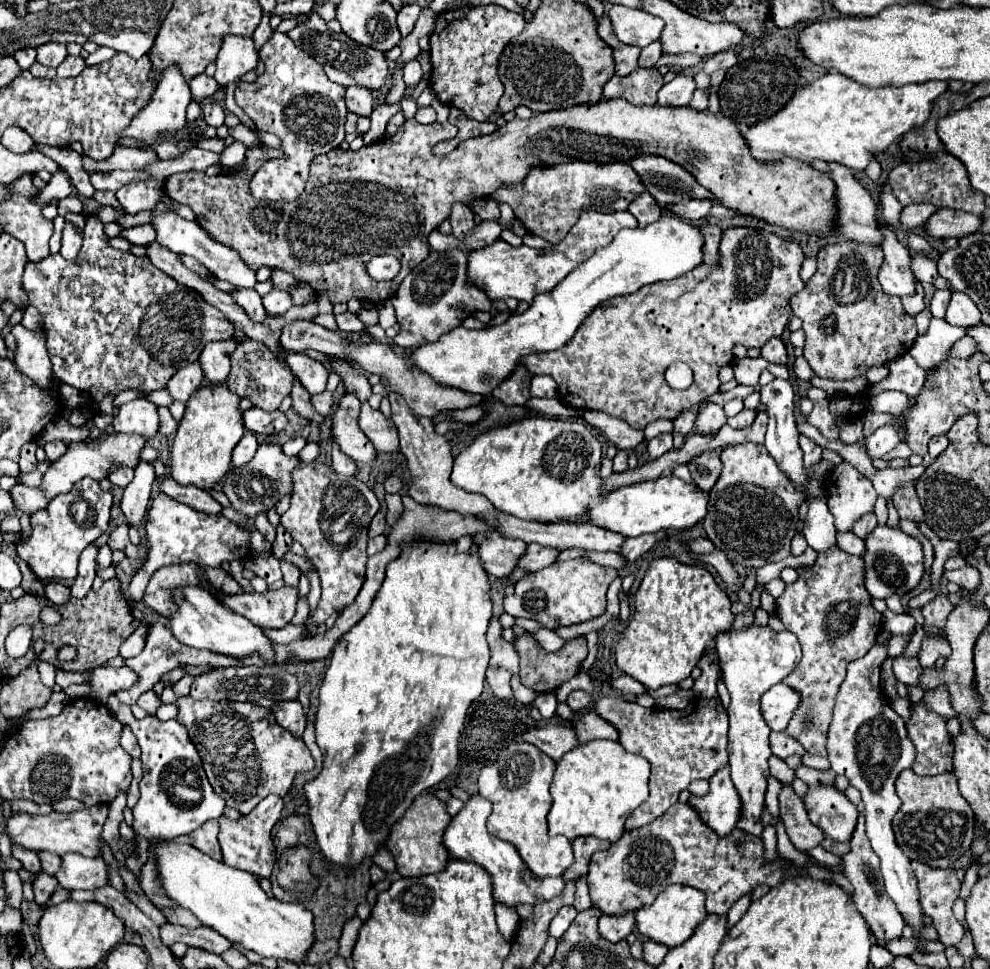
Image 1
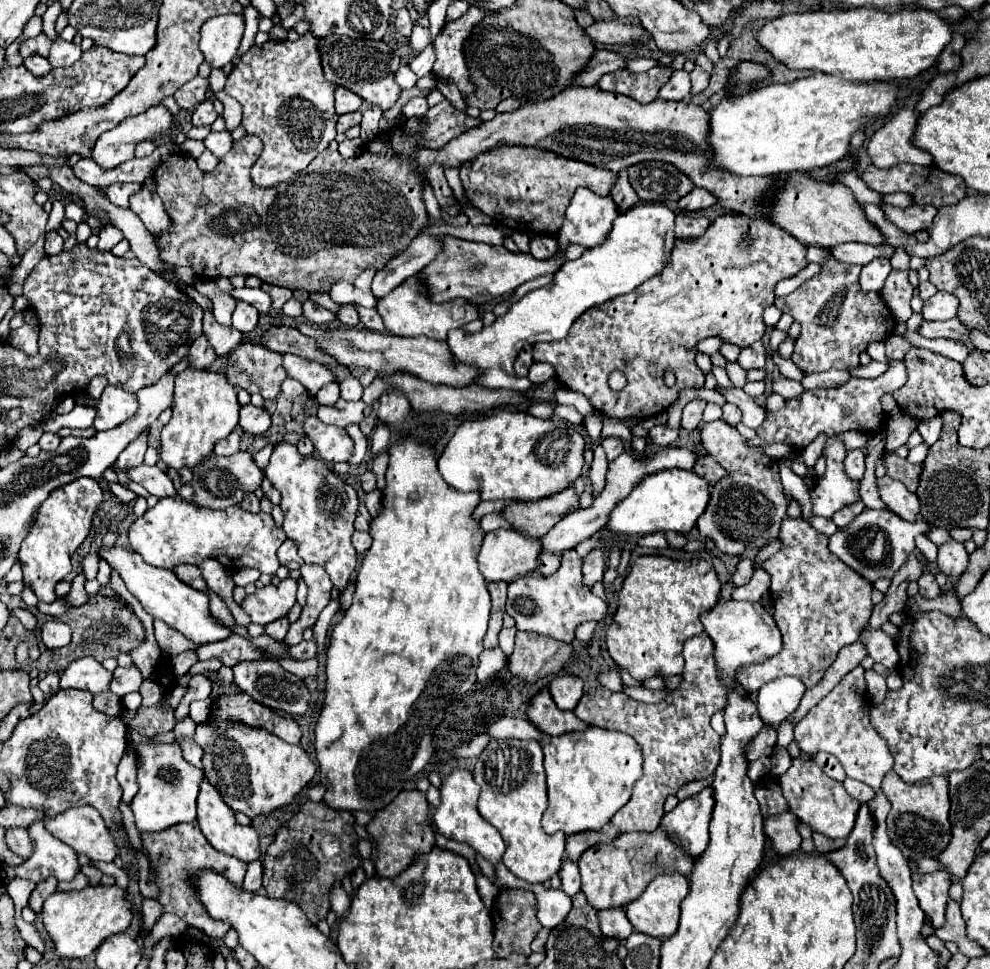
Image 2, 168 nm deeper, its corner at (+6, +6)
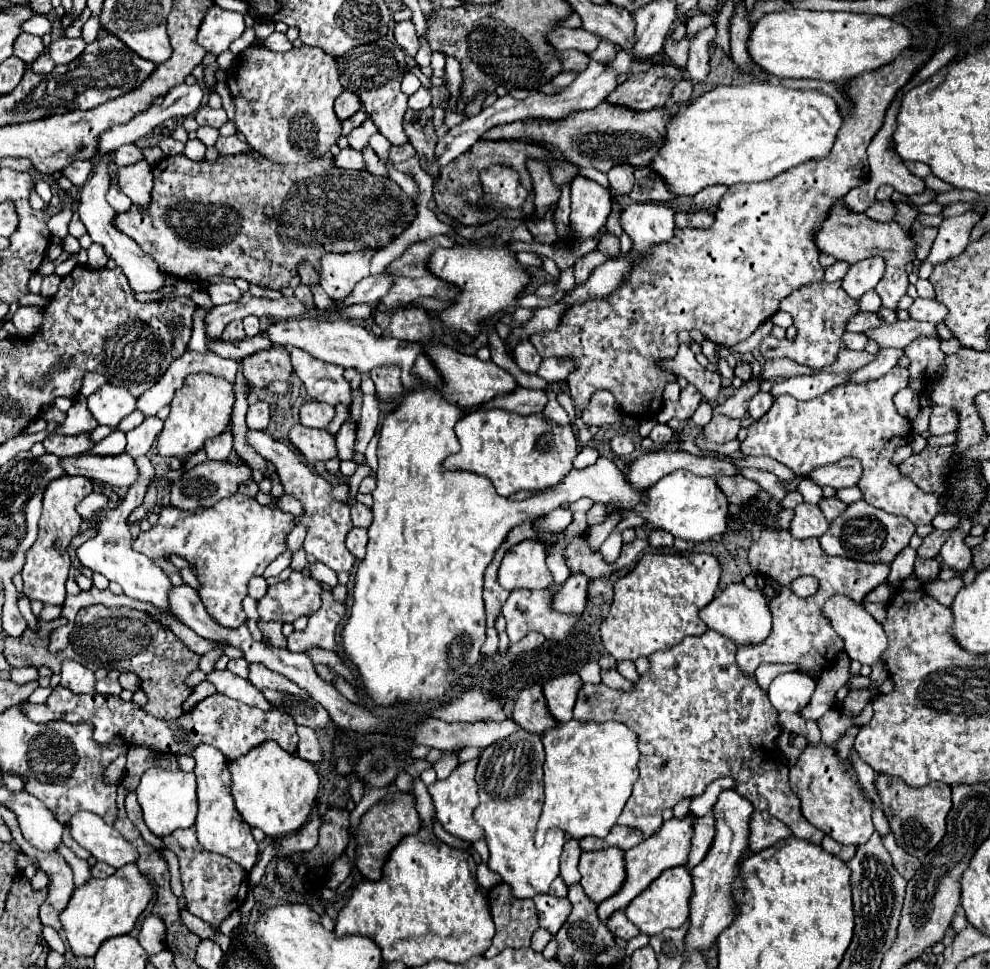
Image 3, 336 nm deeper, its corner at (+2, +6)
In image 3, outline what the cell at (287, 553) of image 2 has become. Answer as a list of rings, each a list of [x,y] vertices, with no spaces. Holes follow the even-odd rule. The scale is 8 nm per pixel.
[[[297,523],[297,525],[293,527],[293,531],[287,535],[287,547],[289,547],[293,553],[299,551],[299,549],[303,547],[303,539],[305,539],[305,535],[307,535],[307,529],[301,527],[301,523]]]

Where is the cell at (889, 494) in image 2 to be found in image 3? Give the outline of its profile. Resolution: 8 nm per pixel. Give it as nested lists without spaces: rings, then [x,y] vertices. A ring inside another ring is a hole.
[[[897,365],[871,383],[845,383],[811,401],[779,395],[773,407],[747,427],[747,437],[741,441],[739,451],[743,455],[769,455],[799,476],[809,473],[805,471],[808,467],[812,470],[843,457],[859,455],[857,459],[863,463],[863,475],[857,487],[863,493],[863,501],[887,513],[903,515],[913,525],[931,525],[933,517],[947,505],[947,499],[921,491],[909,477],[899,473],[899,467],[891,459],[899,447],[909,443],[911,435],[909,421],[901,417],[893,405],[893,395],[907,387],[907,381],[907,369]]]

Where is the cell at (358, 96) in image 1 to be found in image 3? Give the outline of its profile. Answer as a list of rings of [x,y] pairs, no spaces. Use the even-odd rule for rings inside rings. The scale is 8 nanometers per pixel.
[[[343,91],[339,95],[339,99],[335,101],[335,113],[337,113],[337,119],[339,121],[345,121],[349,119],[353,113],[357,113],[361,109],[361,101],[357,95],[353,95],[351,91]]]

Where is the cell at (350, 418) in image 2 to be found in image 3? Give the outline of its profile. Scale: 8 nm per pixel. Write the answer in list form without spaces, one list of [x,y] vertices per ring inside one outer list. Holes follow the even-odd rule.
[[[305,401],[299,409],[299,423],[303,427],[317,427],[323,429],[329,425],[333,419],[335,409],[329,403],[319,403],[319,401]]]

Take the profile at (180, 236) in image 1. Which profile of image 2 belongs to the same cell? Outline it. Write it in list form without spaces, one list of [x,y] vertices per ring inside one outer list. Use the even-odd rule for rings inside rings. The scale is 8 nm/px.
[[[145,185],[141,187],[139,193],[131,197],[131,209],[139,215],[139,219],[143,221],[151,235],[159,237],[167,233],[167,229],[171,229],[171,217],[167,215],[159,195],[151,193]]]

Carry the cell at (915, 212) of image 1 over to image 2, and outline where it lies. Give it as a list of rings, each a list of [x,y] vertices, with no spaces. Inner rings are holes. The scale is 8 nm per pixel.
[[[889,193],[889,195],[883,197],[883,203],[889,203],[889,205],[893,205],[893,207],[905,209],[905,207],[909,207],[909,205],[913,203],[913,199],[911,199],[907,193]]]

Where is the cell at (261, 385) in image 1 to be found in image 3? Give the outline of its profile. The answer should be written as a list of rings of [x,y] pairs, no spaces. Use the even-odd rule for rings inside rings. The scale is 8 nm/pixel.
[[[273,345],[265,351],[253,353],[241,361],[243,375],[255,389],[265,389],[271,381],[289,381],[291,361],[285,347]]]

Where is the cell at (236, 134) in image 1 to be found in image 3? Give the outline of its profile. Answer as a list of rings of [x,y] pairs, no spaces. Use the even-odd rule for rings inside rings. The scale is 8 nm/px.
[[[199,127],[195,133],[197,133],[197,139],[199,139],[205,147],[215,145],[215,141],[217,141],[217,137],[219,137],[219,131],[217,131],[217,129],[211,129],[211,127]]]

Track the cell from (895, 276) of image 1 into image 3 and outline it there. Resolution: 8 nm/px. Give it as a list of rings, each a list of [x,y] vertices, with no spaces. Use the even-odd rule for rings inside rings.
[[[879,257],[863,259],[849,267],[845,277],[841,279],[841,287],[843,291],[847,291],[847,295],[851,295],[853,299],[859,299],[869,289],[875,289],[875,285],[883,277],[883,271],[885,271],[883,259]]]

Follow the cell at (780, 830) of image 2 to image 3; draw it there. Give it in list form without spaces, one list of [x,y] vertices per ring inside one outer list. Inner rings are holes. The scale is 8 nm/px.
[[[755,811],[749,823],[749,851],[757,853],[789,835],[791,831],[779,819],[767,815],[767,811]]]

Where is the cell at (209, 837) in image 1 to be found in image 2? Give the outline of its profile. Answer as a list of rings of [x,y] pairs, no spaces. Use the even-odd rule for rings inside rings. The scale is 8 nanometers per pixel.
[[[197,821],[179,823],[165,831],[159,831],[159,833],[141,833],[141,841],[143,841],[143,849],[147,851],[147,857],[149,857],[153,883],[159,889],[159,895],[155,899],[161,903],[163,913],[173,913],[173,915],[181,917],[189,927],[201,929],[211,939],[223,939],[225,933],[229,931],[229,925],[225,921],[215,921],[207,915],[203,905],[195,899],[189,879],[201,869],[215,869],[215,871],[221,871],[223,875],[227,875],[227,879],[233,881],[235,885],[243,885],[247,865],[239,859],[233,859],[231,855],[215,851],[211,847],[211,843],[207,843],[207,839],[203,839],[203,833],[199,831]]]

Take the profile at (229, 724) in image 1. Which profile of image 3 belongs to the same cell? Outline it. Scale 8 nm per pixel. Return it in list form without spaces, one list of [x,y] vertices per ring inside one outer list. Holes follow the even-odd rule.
[[[267,741],[229,763],[229,769],[237,811],[249,827],[259,827],[265,835],[275,837],[299,831],[307,823],[319,791],[319,775],[313,763],[283,751],[275,741]]]

